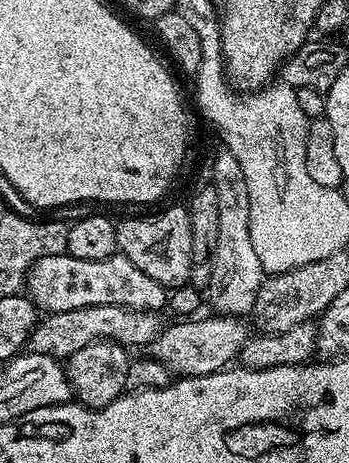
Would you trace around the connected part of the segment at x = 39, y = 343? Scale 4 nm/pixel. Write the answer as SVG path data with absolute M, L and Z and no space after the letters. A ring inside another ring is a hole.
M84 306L80 310L51 312L30 335L28 348L31 352L68 358L97 340L111 340L123 344L128 350L145 349L164 329L163 317L156 312L145 312L124 306Z

